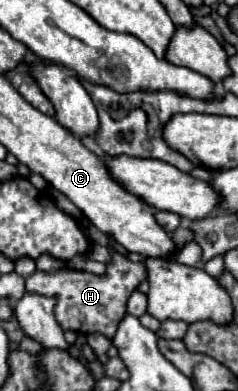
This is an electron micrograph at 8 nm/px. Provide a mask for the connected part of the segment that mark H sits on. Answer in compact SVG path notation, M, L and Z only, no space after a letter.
M108 246L110 262L106 264L106 274L98 276L84 270L72 270L72 268L60 268L56 272L42 272L36 270L26 278L26 290L36 290L36 294L54 298L54 316L62 330L74 330L78 334L92 334L100 332L108 338L112 338L118 330L120 320L126 314L126 302L128 296L136 290L140 282L148 278L146 264L144 262L130 262L126 256L116 252L112 246Z

